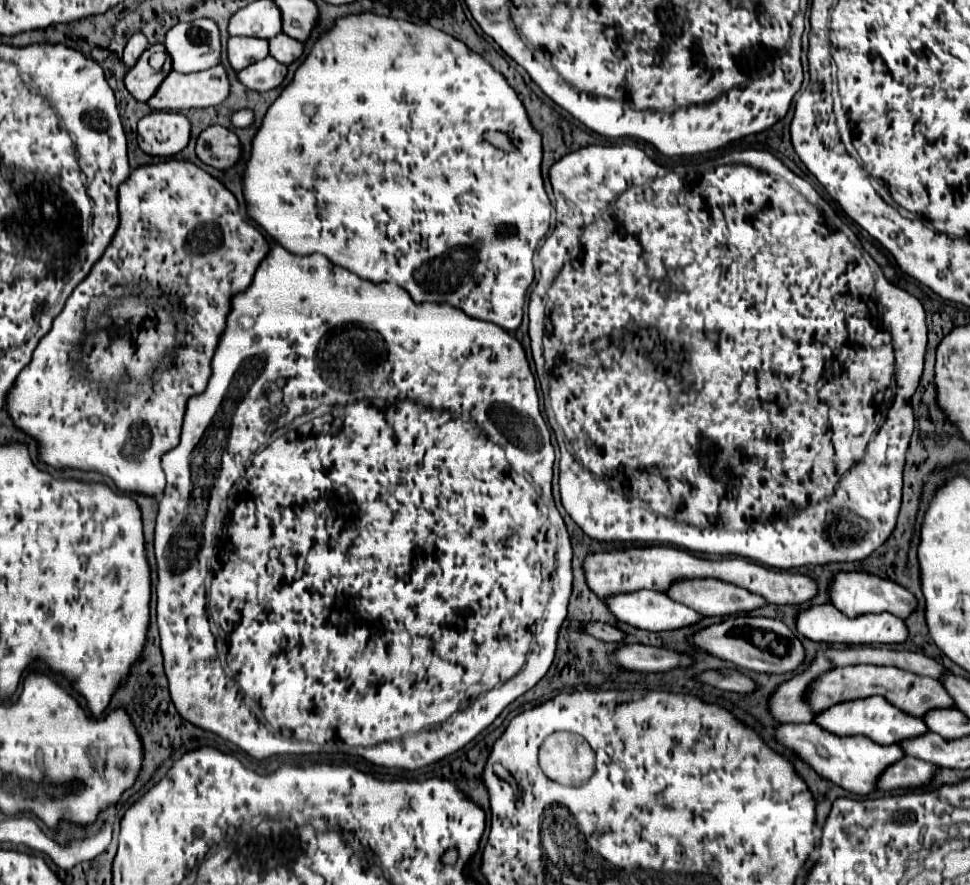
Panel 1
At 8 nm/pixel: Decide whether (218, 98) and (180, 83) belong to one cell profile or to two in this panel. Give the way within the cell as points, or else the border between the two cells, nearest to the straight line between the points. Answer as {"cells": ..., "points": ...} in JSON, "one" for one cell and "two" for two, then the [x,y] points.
{"cells":"one","points":[[199,85]]}

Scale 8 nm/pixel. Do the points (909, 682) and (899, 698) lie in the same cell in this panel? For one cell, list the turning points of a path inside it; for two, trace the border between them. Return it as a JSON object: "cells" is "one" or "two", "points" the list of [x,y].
{"cells":"one","points":[[897,686]]}

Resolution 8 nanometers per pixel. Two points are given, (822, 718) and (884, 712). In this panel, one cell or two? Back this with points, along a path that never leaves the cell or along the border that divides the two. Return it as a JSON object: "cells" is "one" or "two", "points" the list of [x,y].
{"cells":"one","points":[[830,721],[886,722]]}

